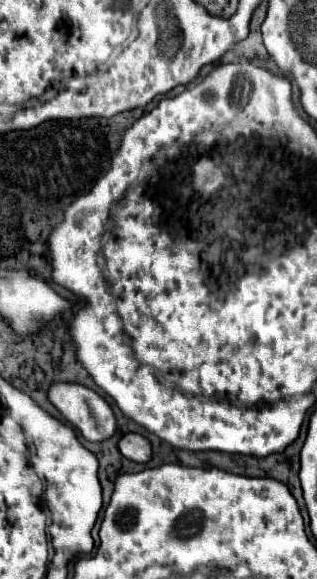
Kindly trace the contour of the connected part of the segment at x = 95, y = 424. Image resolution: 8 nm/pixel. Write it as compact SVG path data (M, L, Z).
M56 383L50 387L48 399L86 441L100 443L116 433L112 407L96 391L78 383Z

